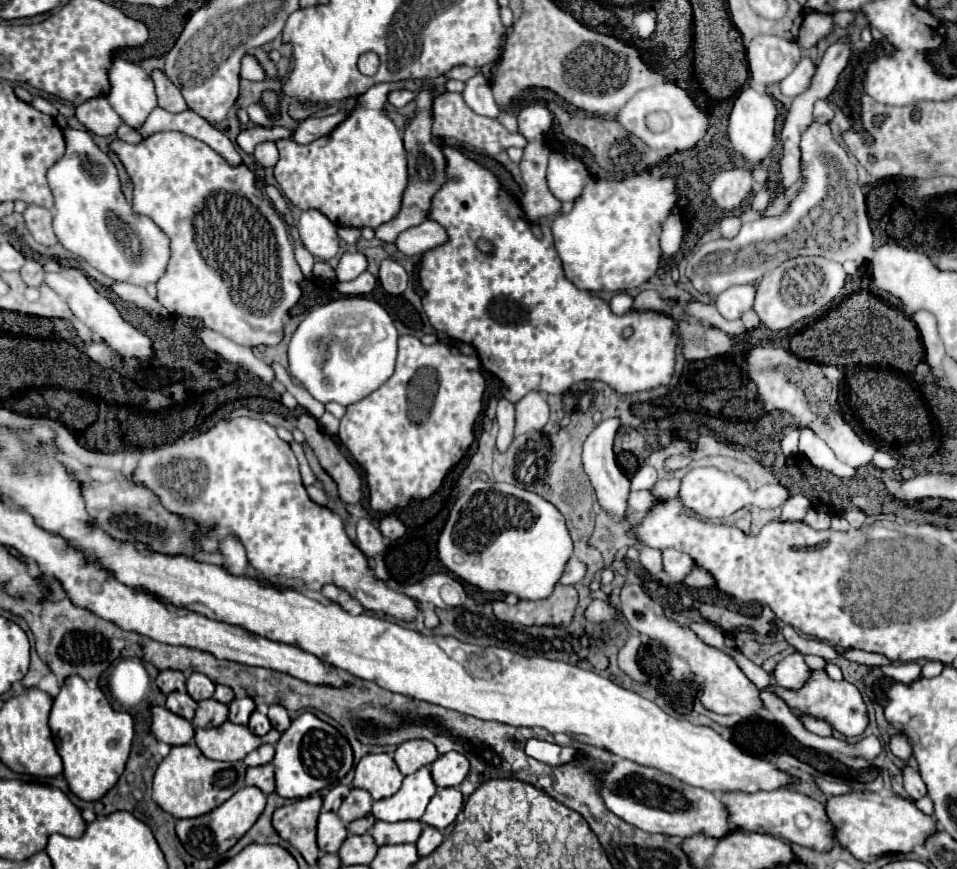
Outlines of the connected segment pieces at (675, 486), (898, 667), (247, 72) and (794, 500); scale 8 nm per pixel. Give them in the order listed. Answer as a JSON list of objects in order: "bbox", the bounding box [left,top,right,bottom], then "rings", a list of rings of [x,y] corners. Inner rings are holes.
[{"bbox":[653,479,679,499],"rings":[[[661,479],[657,481],[657,485],[653,487],[653,495],[657,499],[671,499],[679,493],[679,479]]]},{"bbox":[879,663,921,685],"rings":[[[893,663],[893,665],[881,665],[879,667],[887,677],[911,685],[915,679],[921,677],[921,665],[919,663]]]},{"bbox":[241,55,265,81],"rings":[[[243,55],[243,59],[241,59],[241,77],[251,79],[251,81],[259,81],[259,79],[265,77],[265,71],[263,71],[261,63],[253,55]]]},{"bbox":[781,495,809,521],"rings":[[[795,495],[787,499],[787,503],[783,505],[781,521],[803,521],[807,511],[809,511],[809,499],[805,499],[803,495]]]}]

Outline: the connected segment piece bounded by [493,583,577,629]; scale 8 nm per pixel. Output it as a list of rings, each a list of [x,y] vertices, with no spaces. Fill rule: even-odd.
[[[571,585],[555,587],[553,595],[543,601],[519,601],[517,605],[507,605],[503,601],[493,603],[495,617],[505,623],[517,625],[551,625],[567,627],[573,621],[577,607],[577,591]]]

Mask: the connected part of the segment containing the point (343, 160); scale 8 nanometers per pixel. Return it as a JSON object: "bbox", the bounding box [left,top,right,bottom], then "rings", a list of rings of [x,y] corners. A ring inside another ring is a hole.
{"bbox":[273,81,420,229],"rings":[[[419,81],[379,83],[359,97],[359,105],[331,135],[309,145],[297,144],[293,139],[276,141],[279,161],[273,167],[273,175],[287,201],[303,211],[317,209],[325,213],[337,227],[377,229],[395,219],[409,175],[401,131],[383,113],[383,105],[391,91],[408,89],[417,93],[420,87]]]}

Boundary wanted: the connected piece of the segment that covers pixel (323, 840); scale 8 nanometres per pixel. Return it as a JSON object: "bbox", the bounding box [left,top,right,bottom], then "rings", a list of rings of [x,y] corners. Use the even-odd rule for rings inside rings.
{"bbox":[317,811,347,853],"rings":[[[321,811],[317,825],[317,843],[321,853],[337,853],[347,839],[347,825],[333,811]]]}

